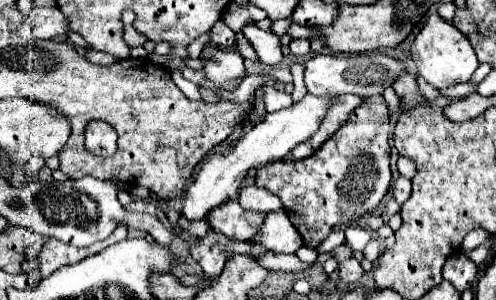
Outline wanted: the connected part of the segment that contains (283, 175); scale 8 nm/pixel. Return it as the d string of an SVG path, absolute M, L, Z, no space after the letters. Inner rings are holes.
M381 95L369 97L361 107L353 109L345 127L341 127L331 139L327 139L313 155L301 161L275 161L257 169L255 175L257 187L267 187L283 203L283 209L289 215L289 221L299 231L303 245L317 249L321 241L331 233L335 225L345 225L355 221L365 213L375 211L381 199L387 195L391 185L389 169L389 109Z

